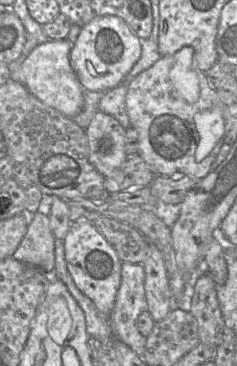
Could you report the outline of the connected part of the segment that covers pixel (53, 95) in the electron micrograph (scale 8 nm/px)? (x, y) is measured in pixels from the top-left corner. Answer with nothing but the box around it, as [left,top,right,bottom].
[20,38,85,118]

